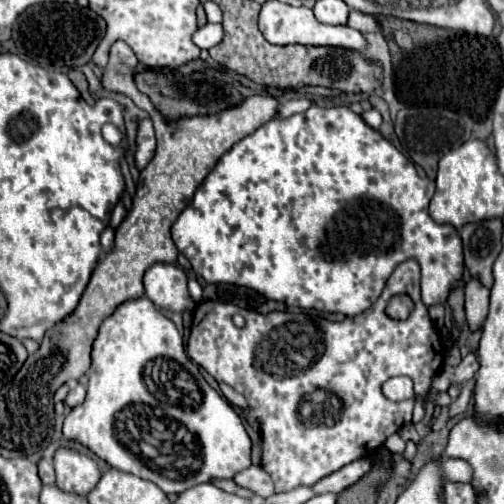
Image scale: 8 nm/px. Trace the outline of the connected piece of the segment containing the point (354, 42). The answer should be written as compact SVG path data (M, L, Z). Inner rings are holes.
M266 1L260 11L258 19L262 35L274 43L274 45L290 45L290 43L300 43L300 45L330 45L330 47L346 47L346 49L358 49L364 51L366 41L364 35L348 25L324 25L320 23L312 9L308 7L292 7L280 1Z

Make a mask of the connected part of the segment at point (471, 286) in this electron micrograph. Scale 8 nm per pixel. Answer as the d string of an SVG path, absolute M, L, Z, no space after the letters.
M470 279L464 287L466 291L466 319L470 331L478 331L488 315L488 295L490 291L476 279Z

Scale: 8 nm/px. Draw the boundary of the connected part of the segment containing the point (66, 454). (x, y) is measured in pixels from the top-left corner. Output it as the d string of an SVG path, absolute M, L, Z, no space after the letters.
M58 449L54 455L56 485L74 495L88 495L102 477L96 461L70 449Z

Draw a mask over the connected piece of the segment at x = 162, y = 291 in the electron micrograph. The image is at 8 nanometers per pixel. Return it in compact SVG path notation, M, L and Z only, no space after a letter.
M156 263L144 275L146 297L168 311L192 311L194 301L186 289L186 275L172 263Z

